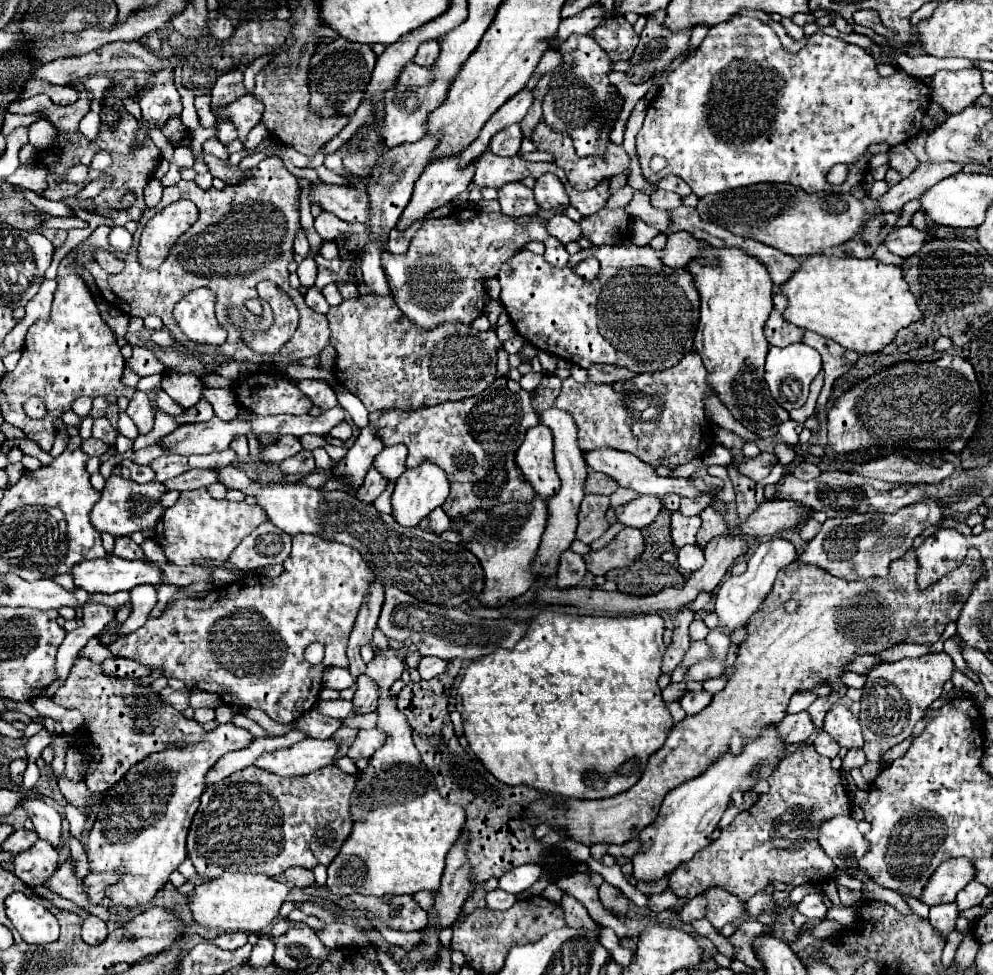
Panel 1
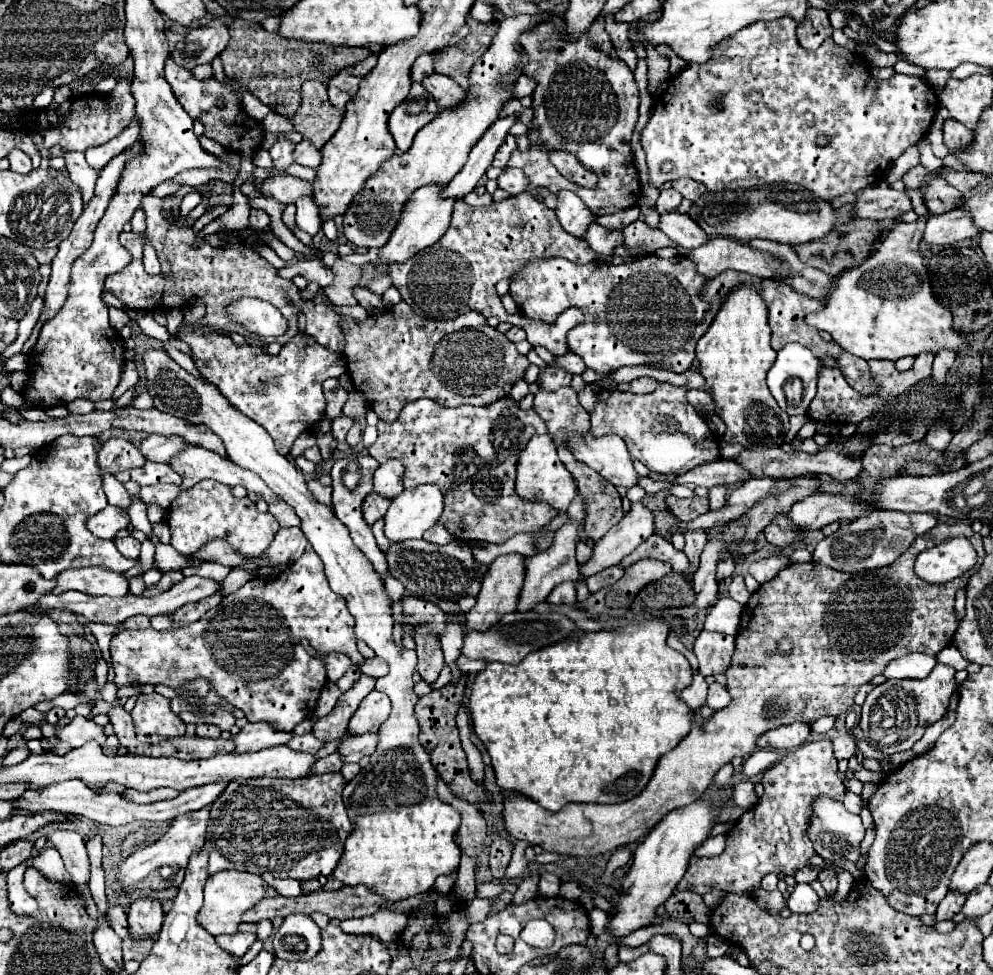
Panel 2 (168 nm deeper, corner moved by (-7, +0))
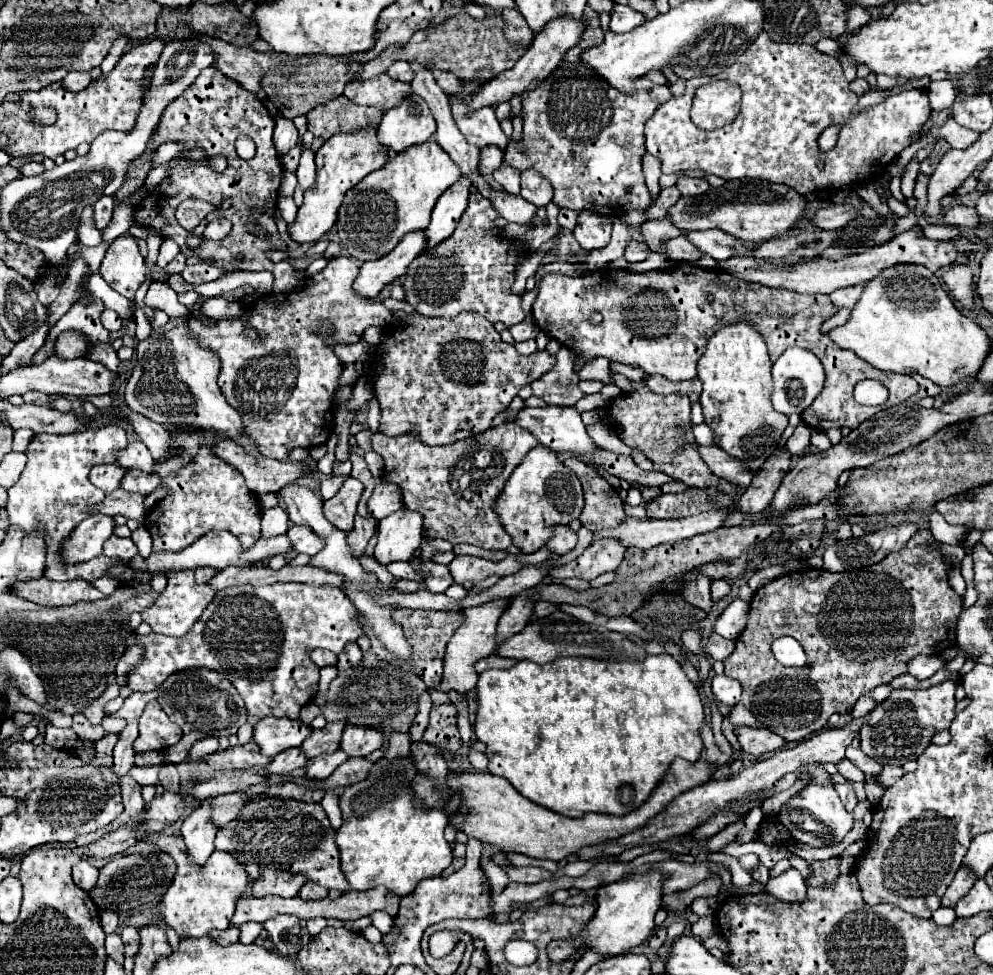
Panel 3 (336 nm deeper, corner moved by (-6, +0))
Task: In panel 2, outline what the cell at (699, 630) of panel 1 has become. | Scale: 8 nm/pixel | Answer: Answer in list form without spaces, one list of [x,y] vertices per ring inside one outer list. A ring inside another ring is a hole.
[[[721,598],[709,610],[707,620],[705,620],[705,630],[713,630],[713,632],[723,632],[723,634],[735,636],[737,630],[739,630],[741,612],[743,612],[743,606],[739,602],[735,602],[733,598]]]

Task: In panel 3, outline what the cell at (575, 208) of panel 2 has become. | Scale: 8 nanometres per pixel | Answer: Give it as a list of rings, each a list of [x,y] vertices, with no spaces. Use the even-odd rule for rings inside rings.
[[[580,212],[578,224],[574,228],[574,238],[582,248],[586,248],[586,252],[590,252],[604,248],[610,242],[610,232],[612,232],[610,218],[598,216],[594,212]]]

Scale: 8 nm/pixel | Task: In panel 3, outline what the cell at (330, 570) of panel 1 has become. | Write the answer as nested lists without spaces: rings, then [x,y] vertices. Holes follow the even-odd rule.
[[[270,584],[262,588],[232,588],[222,590],[214,596],[214,600],[206,606],[206,612],[202,612],[202,620],[190,628],[190,632],[182,638],[170,638],[162,634],[148,634],[138,636],[132,634],[126,644],[140,642],[146,648],[144,660],[140,666],[128,676],[128,686],[136,692],[150,692],[156,690],[166,676],[174,674],[176,670],[192,668],[192,666],[206,666],[220,674],[224,674],[240,692],[240,696],[246,702],[248,714],[254,714],[258,718],[266,716],[288,716],[298,718],[300,708],[306,706],[312,696],[318,692],[318,666],[310,660],[310,652],[314,648],[325,648],[335,651],[338,655],[348,642],[356,642],[356,638],[362,634],[362,628],[358,626],[354,618],[354,604],[346,600],[346,594],[338,588],[314,588],[308,584]]]

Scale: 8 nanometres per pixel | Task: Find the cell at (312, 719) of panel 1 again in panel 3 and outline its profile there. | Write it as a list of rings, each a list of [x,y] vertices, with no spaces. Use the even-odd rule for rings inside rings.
[[[288,748],[286,752],[280,752],[274,756],[274,760],[266,766],[266,776],[280,776],[288,774],[296,768],[302,768],[306,764],[306,756],[300,748]]]

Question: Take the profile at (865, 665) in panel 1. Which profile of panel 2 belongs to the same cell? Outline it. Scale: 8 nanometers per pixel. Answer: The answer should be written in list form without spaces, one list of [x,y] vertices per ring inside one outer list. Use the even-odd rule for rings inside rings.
[[[909,654],[897,660],[891,660],[887,664],[887,668],[883,670],[885,678],[925,678],[929,676],[929,672],[933,670],[933,666],[937,664],[935,656],[927,656],[927,654]]]

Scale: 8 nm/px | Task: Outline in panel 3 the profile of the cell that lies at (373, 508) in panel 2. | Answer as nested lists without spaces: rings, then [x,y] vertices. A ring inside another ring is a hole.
[[[356,516],[356,522],[354,522],[354,528],[346,534],[346,542],[350,544],[350,548],[354,548],[354,556],[362,556],[364,550],[366,550],[366,544],[368,540],[372,538],[374,530],[376,530],[376,520],[374,518],[360,518]]]

